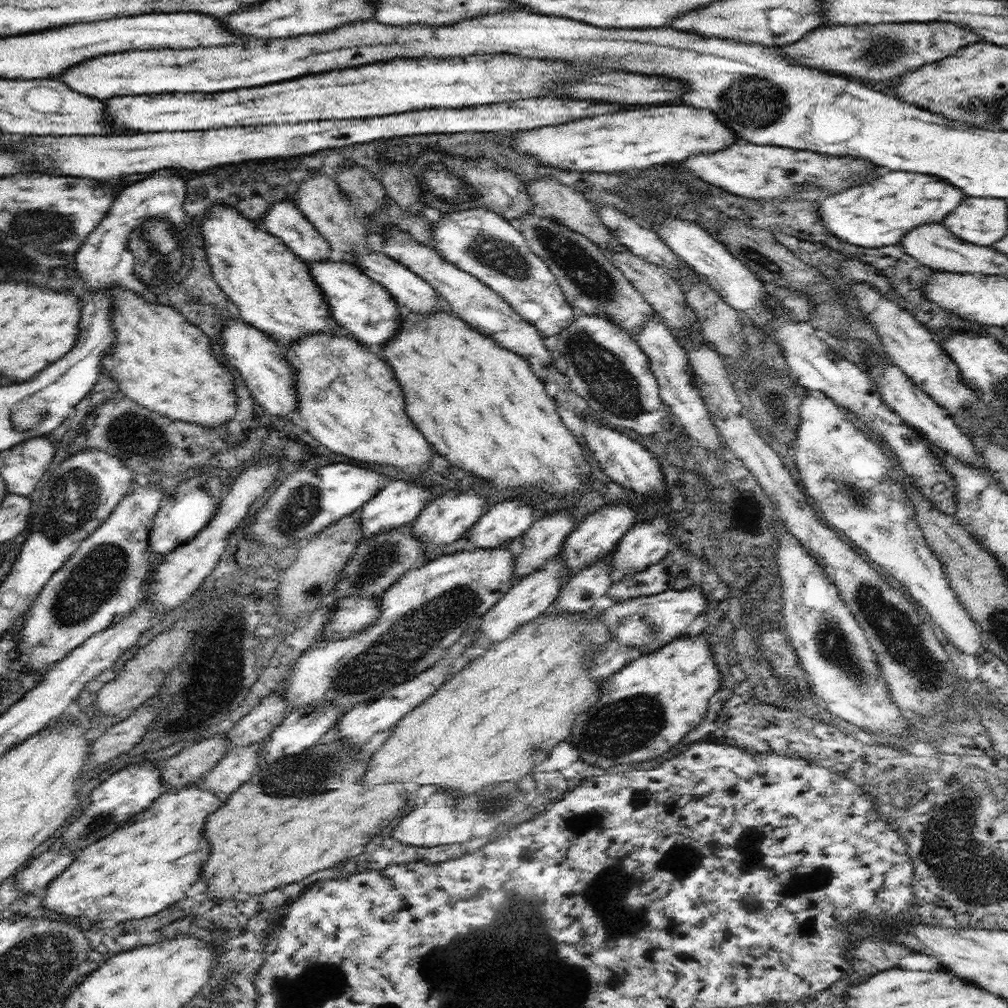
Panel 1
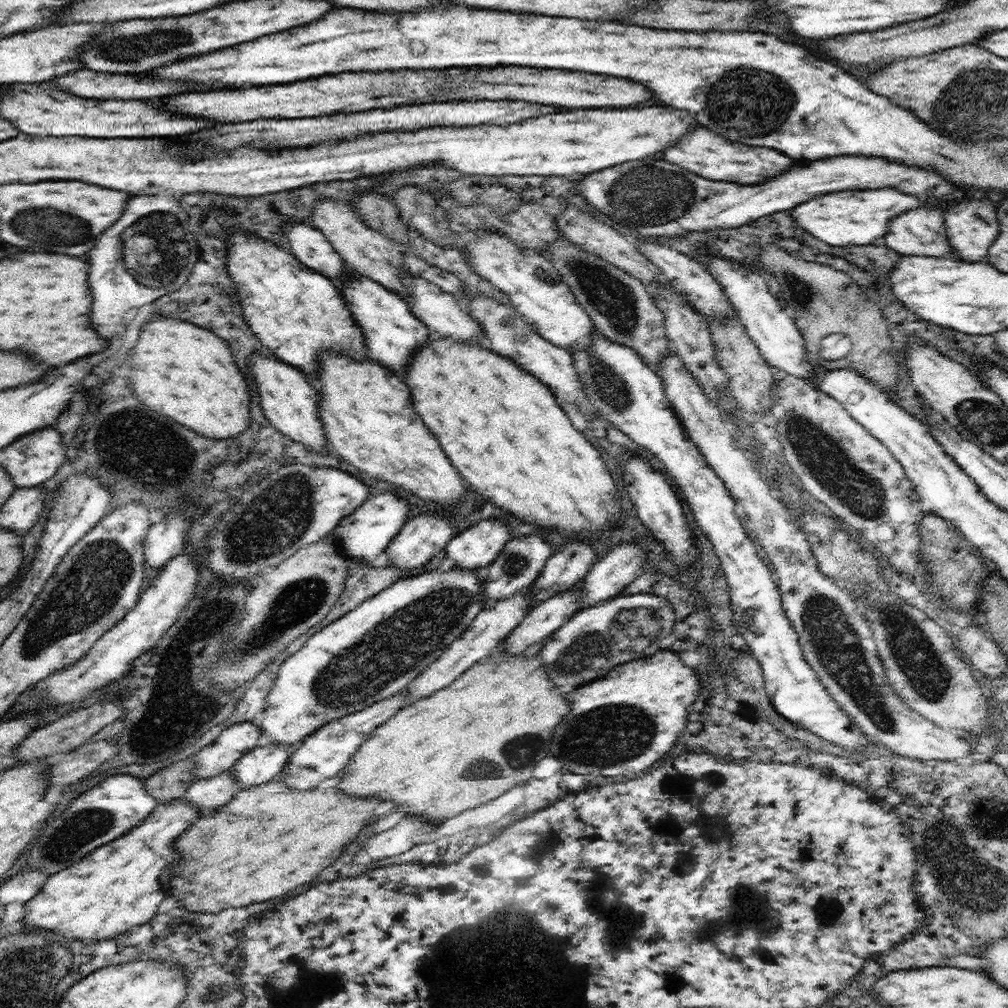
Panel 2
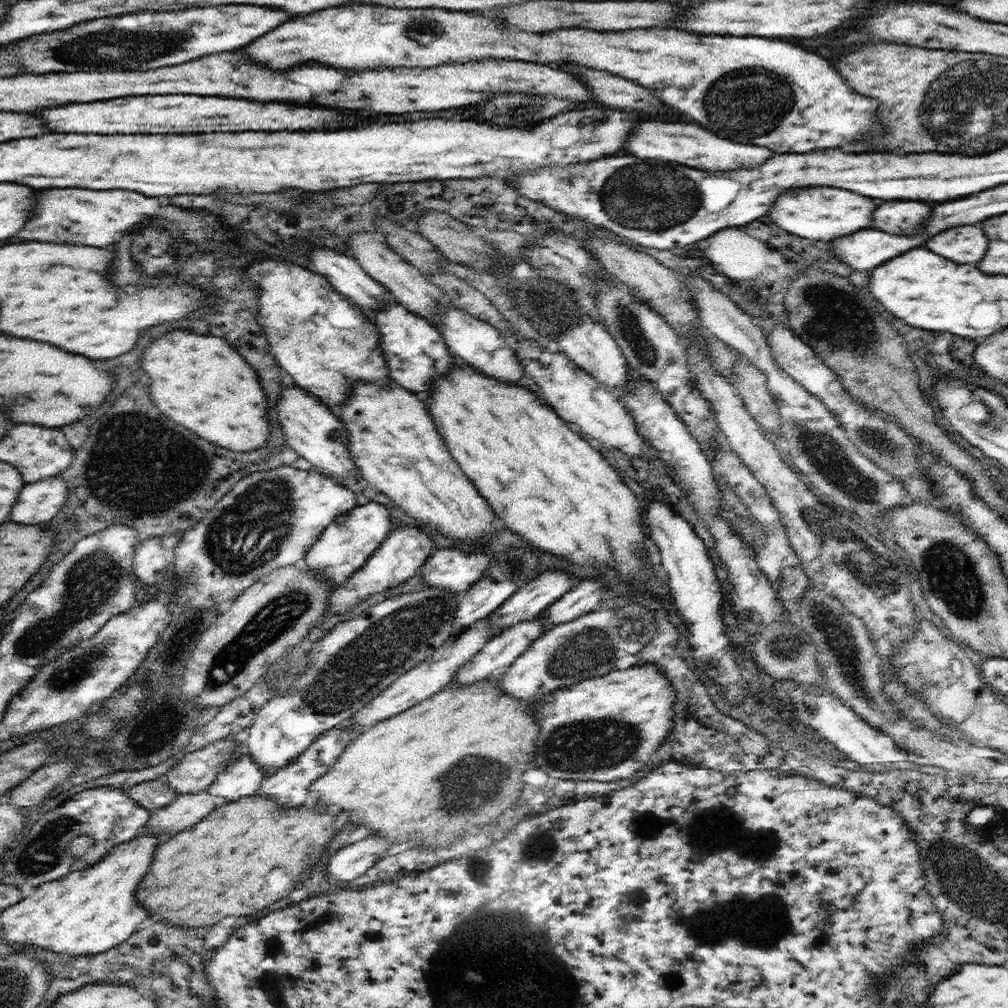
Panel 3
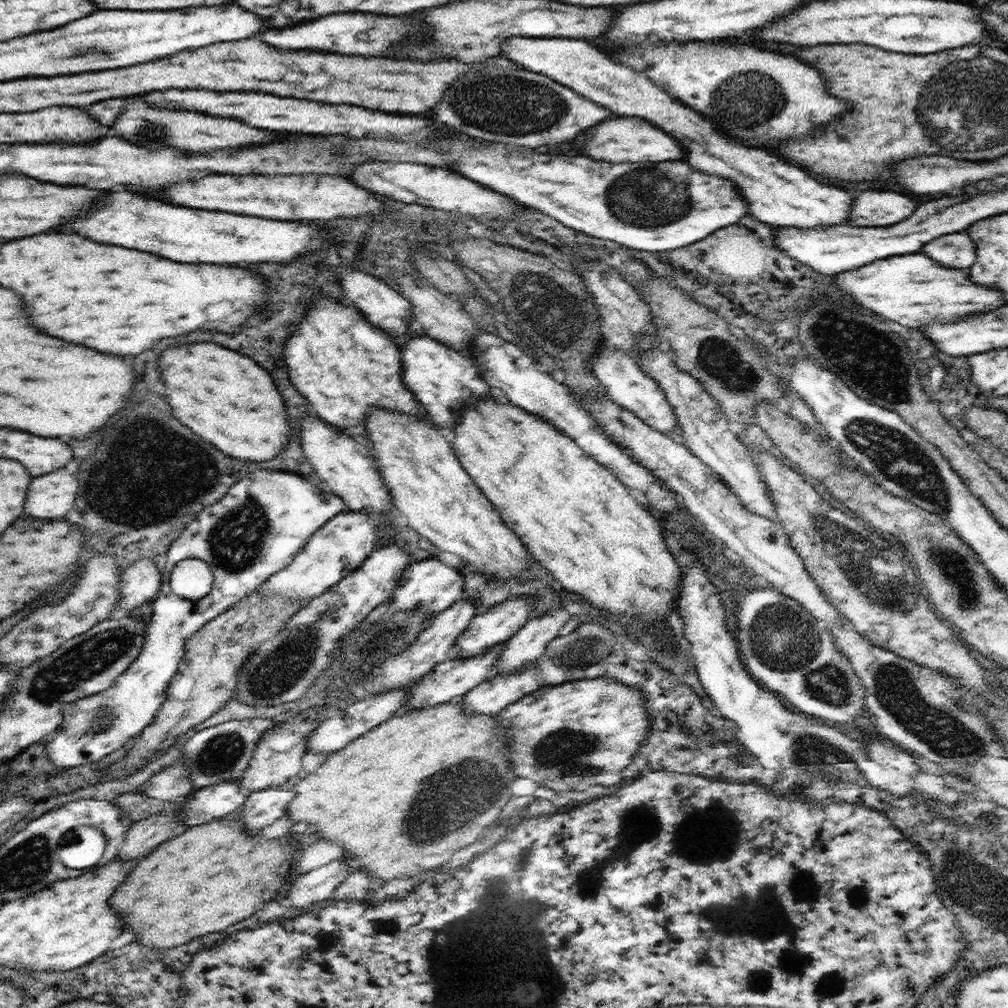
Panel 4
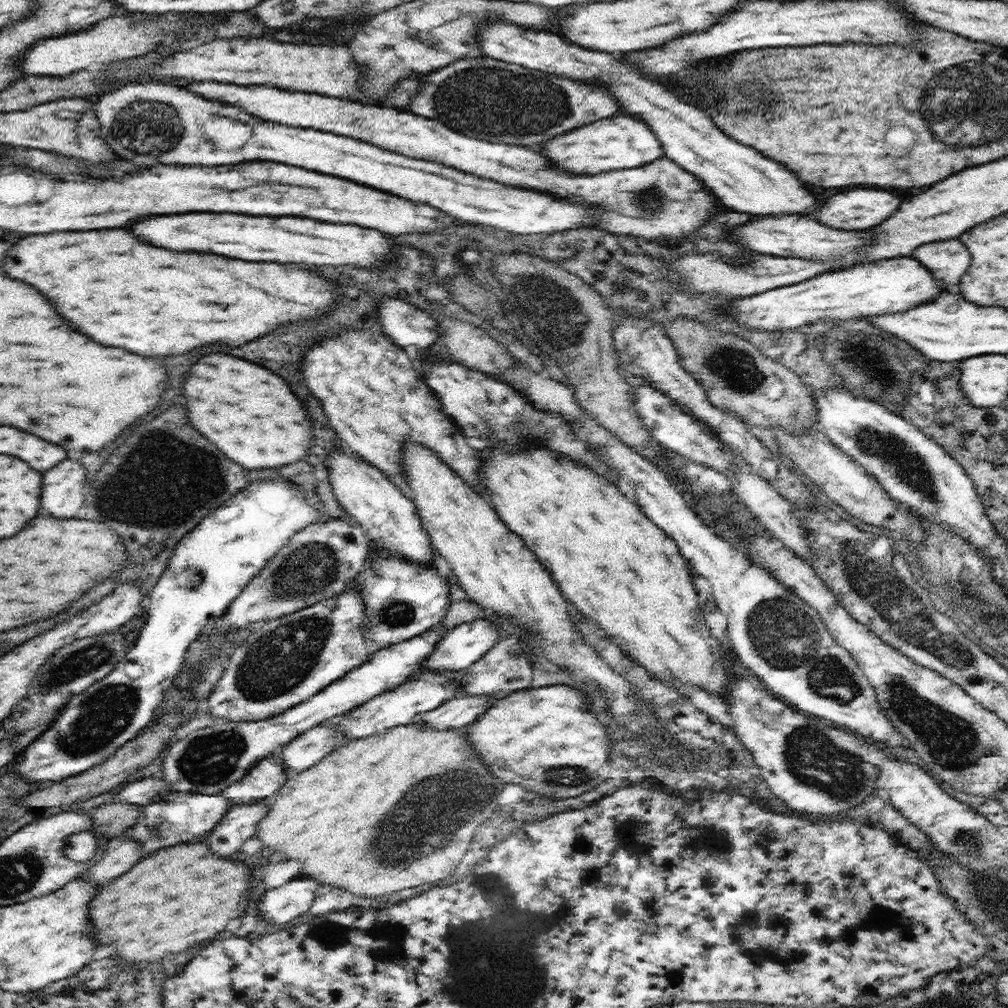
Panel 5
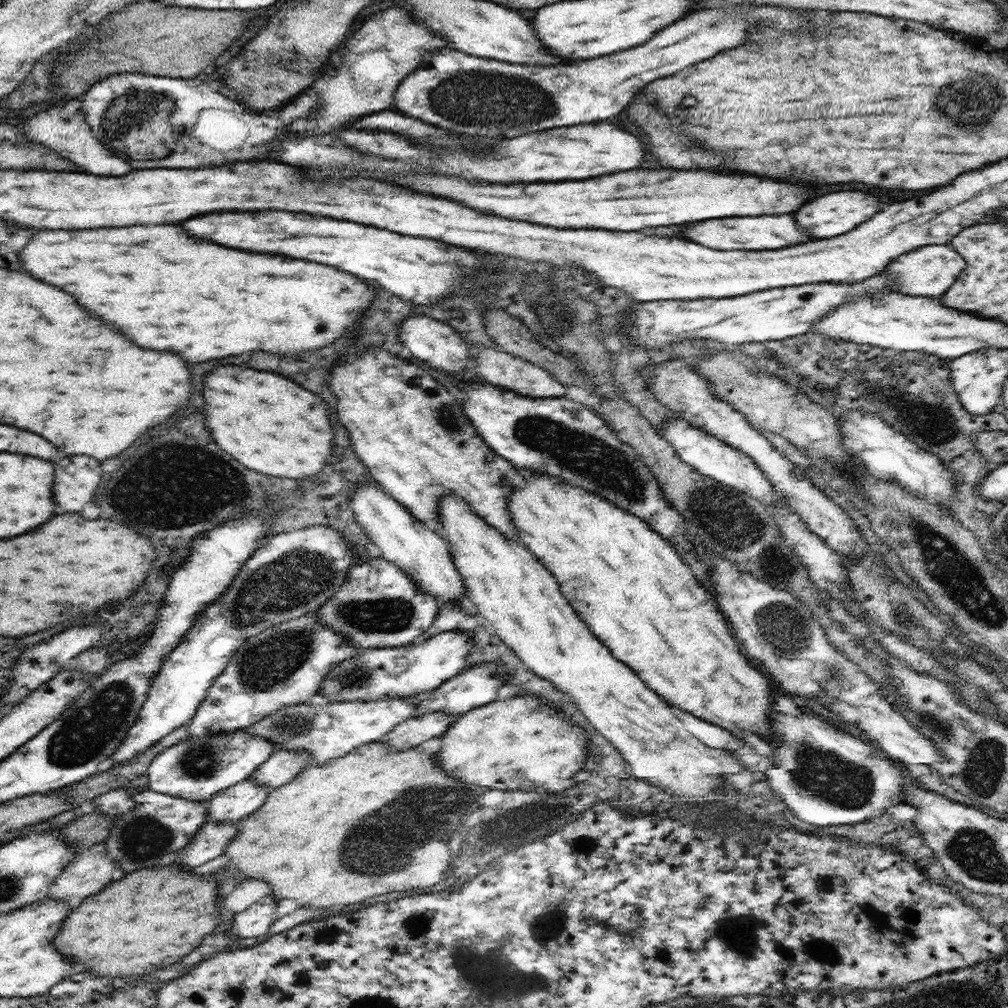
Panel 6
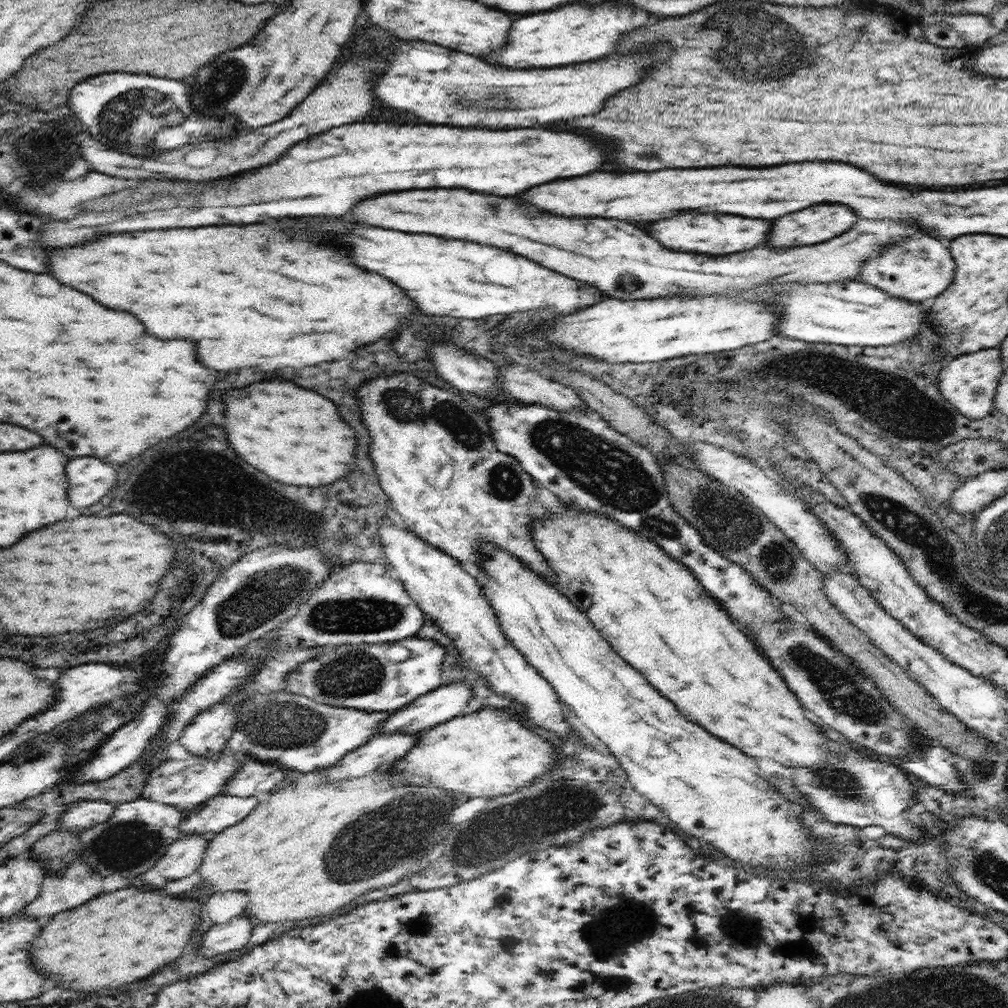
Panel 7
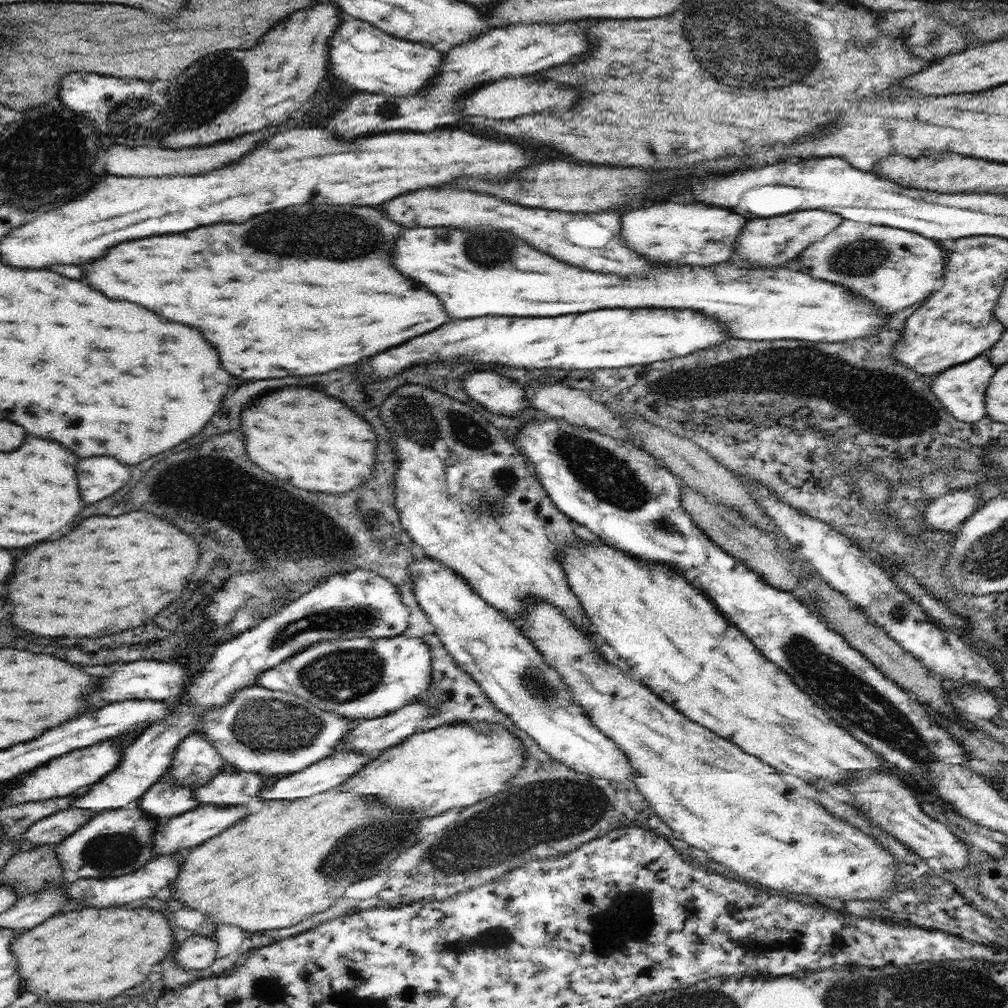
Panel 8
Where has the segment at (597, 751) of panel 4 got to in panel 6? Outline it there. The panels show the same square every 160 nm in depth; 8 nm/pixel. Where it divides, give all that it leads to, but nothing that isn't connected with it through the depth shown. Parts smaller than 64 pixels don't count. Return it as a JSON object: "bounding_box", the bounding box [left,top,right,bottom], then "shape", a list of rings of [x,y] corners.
{"bounding_box":[438,694,587,793],"shape":[[[522,694],[458,715],[451,727],[446,729],[438,753],[439,766],[448,776],[482,790],[538,790],[546,788],[557,793],[577,784],[573,776],[585,763],[587,755],[587,732],[561,712],[547,698],[535,694]]]}

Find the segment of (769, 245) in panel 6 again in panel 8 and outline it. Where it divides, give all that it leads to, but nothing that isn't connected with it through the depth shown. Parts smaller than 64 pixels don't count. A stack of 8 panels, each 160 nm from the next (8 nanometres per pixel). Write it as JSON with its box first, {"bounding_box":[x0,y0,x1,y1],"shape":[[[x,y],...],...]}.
{"bounding_box":[622,204,746,266],"shape":[[[656,204],[644,210],[622,214],[622,240],[630,244],[638,254],[654,262],[666,262],[670,266],[698,264],[712,266],[724,262],[734,252],[734,240],[746,226],[746,218],[708,204]]]}

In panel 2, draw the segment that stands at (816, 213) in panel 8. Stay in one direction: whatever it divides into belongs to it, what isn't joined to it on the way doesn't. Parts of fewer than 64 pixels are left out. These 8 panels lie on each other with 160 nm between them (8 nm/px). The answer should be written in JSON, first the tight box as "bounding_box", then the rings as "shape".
{"bounding_box":[886,208,958,258],"shape":[[[916,208],[892,220],[886,240],[894,240],[894,250],[914,256],[958,258],[948,246],[944,214],[938,208]]]}

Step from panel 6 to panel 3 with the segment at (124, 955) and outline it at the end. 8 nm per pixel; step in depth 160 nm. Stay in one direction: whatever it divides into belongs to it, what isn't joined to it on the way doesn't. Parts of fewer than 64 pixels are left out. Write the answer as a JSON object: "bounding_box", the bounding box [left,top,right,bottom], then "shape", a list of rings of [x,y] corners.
{"bounding_box":[138,792,336,928],"shape":[[[263,792],[230,803],[218,803],[212,812],[191,827],[192,844],[190,830],[184,830],[156,848],[152,868],[138,886],[138,902],[150,914],[158,914],[170,924],[192,928],[212,926],[228,914],[235,917],[257,916],[263,908],[288,896],[299,887],[296,884],[310,874],[328,840],[336,834],[336,828],[332,826],[334,822],[336,816],[328,816],[320,810],[282,810],[278,804],[272,804],[270,797]]]}

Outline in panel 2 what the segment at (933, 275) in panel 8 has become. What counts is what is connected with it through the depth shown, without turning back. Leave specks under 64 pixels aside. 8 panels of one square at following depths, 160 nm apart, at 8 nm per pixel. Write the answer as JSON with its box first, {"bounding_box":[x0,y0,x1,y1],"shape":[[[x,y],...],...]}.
{"bounding_box":[946,200,998,262],"shape":[[[964,200],[946,210],[950,246],[966,262],[978,262],[998,236],[996,206],[992,200]]]}

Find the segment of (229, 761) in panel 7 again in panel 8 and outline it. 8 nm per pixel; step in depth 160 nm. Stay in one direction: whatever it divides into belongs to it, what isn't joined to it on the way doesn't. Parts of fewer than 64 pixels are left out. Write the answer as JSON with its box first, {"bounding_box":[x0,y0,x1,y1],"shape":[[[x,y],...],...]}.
{"bounding_box":[139,777,200,818],"shape":[[[160,777],[140,799],[139,807],[156,818],[178,816],[200,805],[193,794],[197,788],[198,786],[176,786]]]}

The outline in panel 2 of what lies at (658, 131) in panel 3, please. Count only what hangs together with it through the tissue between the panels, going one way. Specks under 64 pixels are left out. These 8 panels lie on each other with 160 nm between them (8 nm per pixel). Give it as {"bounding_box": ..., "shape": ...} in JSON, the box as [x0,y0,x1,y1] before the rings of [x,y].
{"bounding_box":[662,126,794,185],"shape":[[[696,126],[682,140],[678,140],[670,148],[666,148],[662,156],[664,156],[664,160],[678,164],[679,167],[685,168],[694,175],[702,176],[702,178],[738,182],[738,184],[745,185],[770,180],[770,178],[778,176],[780,172],[786,172],[794,164],[794,160],[790,160],[788,156],[782,156],[774,148],[730,142],[724,136],[718,136],[702,126]]]}

